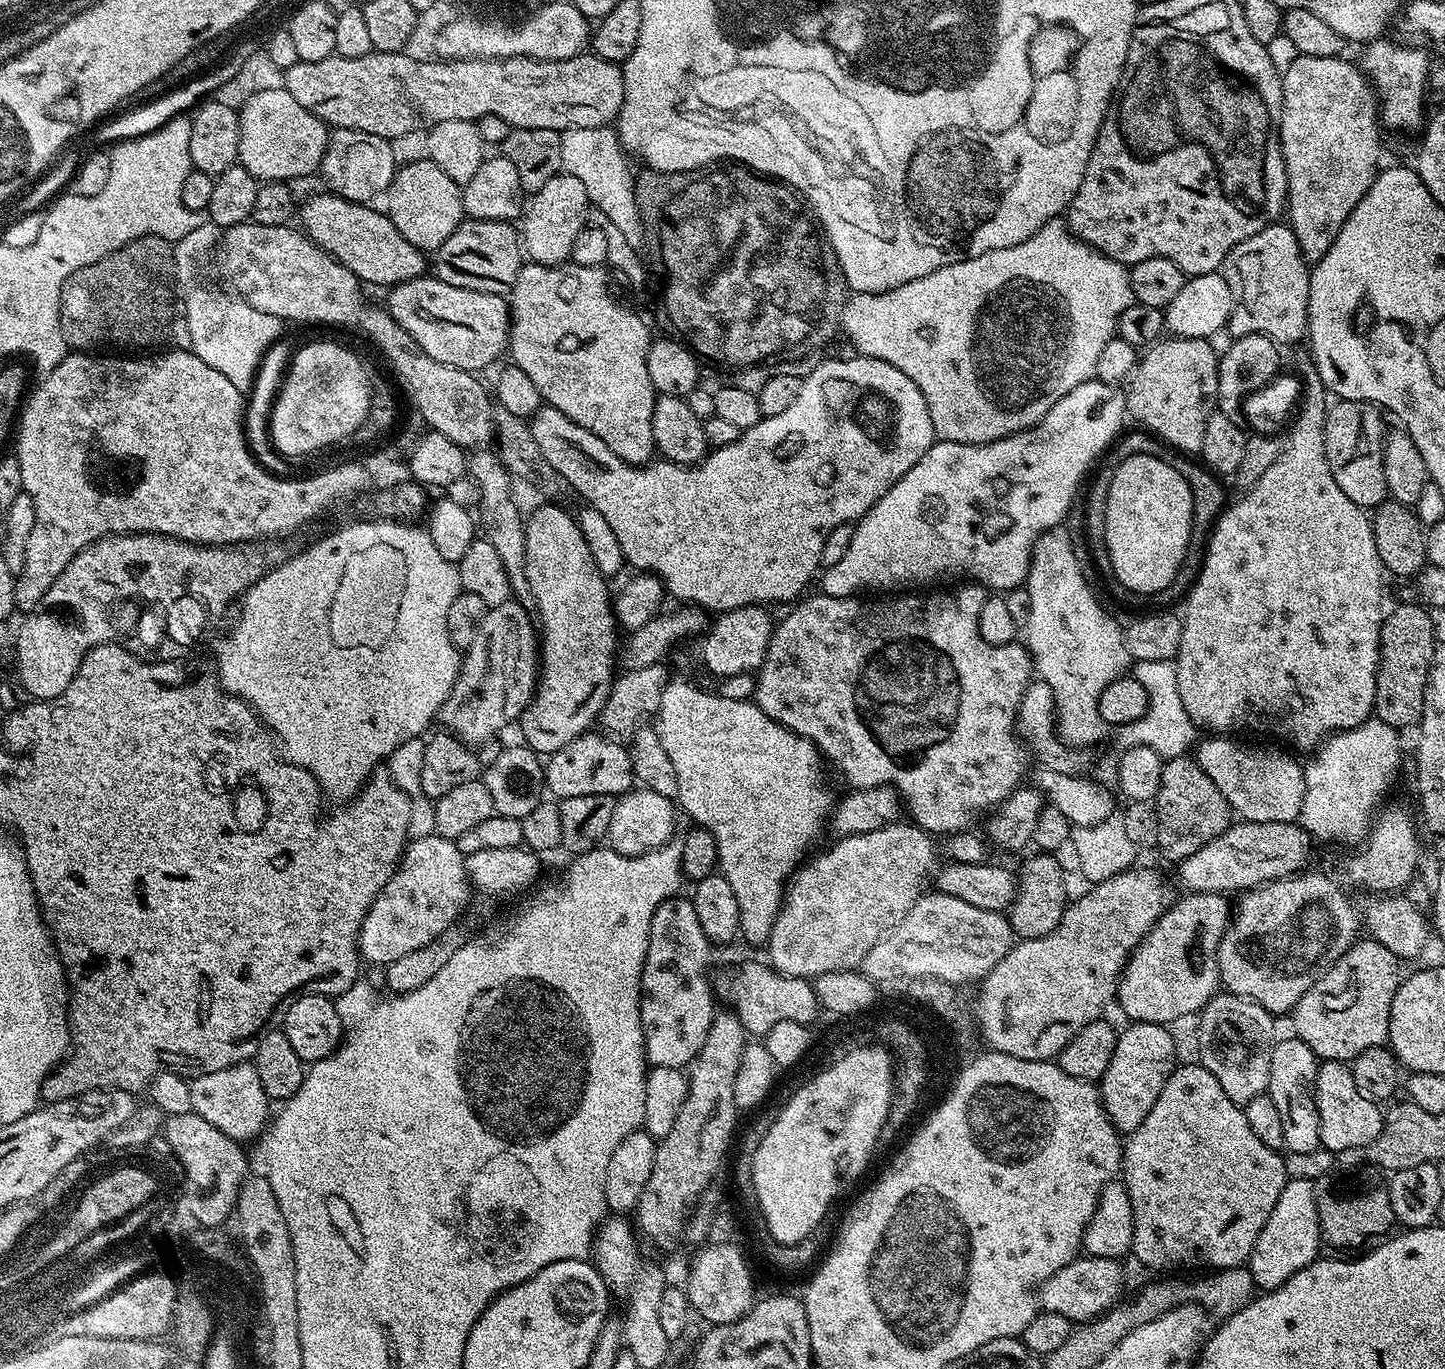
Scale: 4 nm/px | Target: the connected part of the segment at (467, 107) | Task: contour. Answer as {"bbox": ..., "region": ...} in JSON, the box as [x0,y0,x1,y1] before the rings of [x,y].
{"bbox":[283,50,624,142],"region":[[[374,50],[362,58],[346,58],[345,56],[333,54],[330,58],[322,58],[322,62],[300,60],[294,66],[283,69],[283,88],[290,94],[290,98],[295,98],[302,106],[306,106],[306,110],[310,110],[310,114],[314,114],[319,120],[324,121],[325,124],[333,129],[349,128],[350,130],[365,131],[366,134],[380,135],[391,142],[398,141],[399,136],[404,136],[407,132],[416,132],[419,128],[421,130],[430,129],[438,122],[454,122],[455,120],[471,120],[475,122],[475,120],[482,118],[486,114],[495,114],[498,118],[502,118],[502,122],[506,122],[509,129],[554,130],[563,134],[569,128],[607,128],[619,116],[620,102],[624,99],[624,74],[621,65],[614,60],[603,60],[601,56],[595,54],[581,54],[565,60],[531,60],[528,56],[510,56],[507,60],[477,58],[474,60],[449,60],[445,62],[440,58],[435,58],[436,60],[415,60],[414,57],[407,56],[406,53],[407,51],[404,50],[399,52],[378,52]]]}

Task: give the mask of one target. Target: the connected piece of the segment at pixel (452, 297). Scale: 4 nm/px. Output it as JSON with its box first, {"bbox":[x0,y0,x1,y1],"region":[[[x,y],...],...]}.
{"bbox":[386,274,510,374],"region":[[[425,274],[393,284],[387,289],[386,307],[392,320],[402,326],[418,342],[420,349],[434,362],[454,366],[473,374],[492,364],[508,347],[510,304],[503,295],[494,292],[466,290]]]}

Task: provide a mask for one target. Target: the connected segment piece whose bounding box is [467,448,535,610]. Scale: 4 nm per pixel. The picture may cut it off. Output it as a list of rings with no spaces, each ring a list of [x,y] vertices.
[[[488,448],[477,449],[469,455],[469,477],[474,478],[478,486],[480,496],[479,508],[476,509],[478,522],[484,538],[491,542],[494,550],[497,550],[502,564],[506,567],[507,577],[510,578],[513,599],[519,601],[524,608],[533,609],[535,600],[533,591],[530,590],[529,580],[525,576],[525,534],[524,518],[520,516],[520,510],[514,502],[510,483],[512,478],[501,463],[499,455]]]

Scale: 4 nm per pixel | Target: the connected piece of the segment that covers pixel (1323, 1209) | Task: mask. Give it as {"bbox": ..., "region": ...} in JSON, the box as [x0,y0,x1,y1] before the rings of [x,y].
{"bbox":[1316,1176,1397,1254],"region":[[[1348,1176],[1345,1180],[1331,1180],[1316,1194],[1323,1247],[1337,1248],[1340,1254],[1363,1254],[1389,1239],[1392,1224],[1395,1225],[1397,1219],[1390,1206],[1385,1181],[1376,1176]]]}

